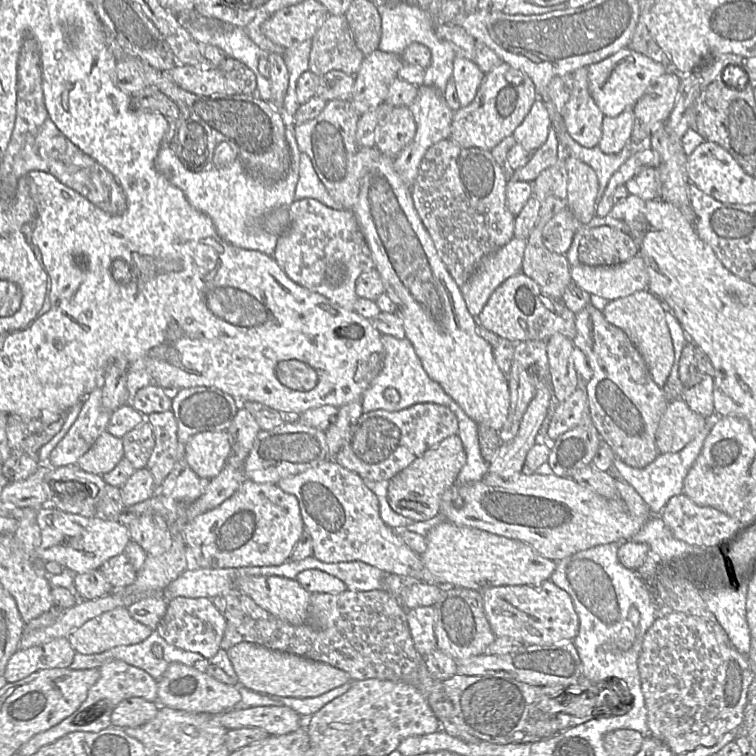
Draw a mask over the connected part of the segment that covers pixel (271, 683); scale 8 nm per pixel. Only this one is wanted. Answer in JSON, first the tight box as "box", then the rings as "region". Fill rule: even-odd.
{"box":[227,642,351,697],"region":[[[240,642],[228,649],[227,654],[237,674],[238,682],[253,692],[266,695],[317,697],[351,680],[347,672],[327,663],[271,650],[255,643]]]}

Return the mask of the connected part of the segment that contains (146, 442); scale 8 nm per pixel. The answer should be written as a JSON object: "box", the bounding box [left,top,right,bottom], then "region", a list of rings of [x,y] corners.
{"box":[122,420,155,470],"region":[[[145,420],[142,424],[126,433],[122,438],[124,456],[131,462],[135,470],[146,467],[155,439],[150,424]]]}

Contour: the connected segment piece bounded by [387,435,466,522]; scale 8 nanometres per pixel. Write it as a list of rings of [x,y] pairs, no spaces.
[[[457,435],[445,438],[389,480],[387,500],[390,507],[412,521],[421,522],[433,518],[439,513],[442,495],[456,484],[465,463],[466,454],[460,438]]]

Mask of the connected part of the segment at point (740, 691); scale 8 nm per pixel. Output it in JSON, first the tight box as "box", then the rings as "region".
{"box":[638,611,753,755],"region":[[[665,611],[644,636],[638,670],[647,708],[649,736],[665,744],[674,755],[700,746],[714,746],[724,734],[742,725],[748,687],[753,678],[748,658],[740,654],[729,639],[720,642],[700,617]]]}

